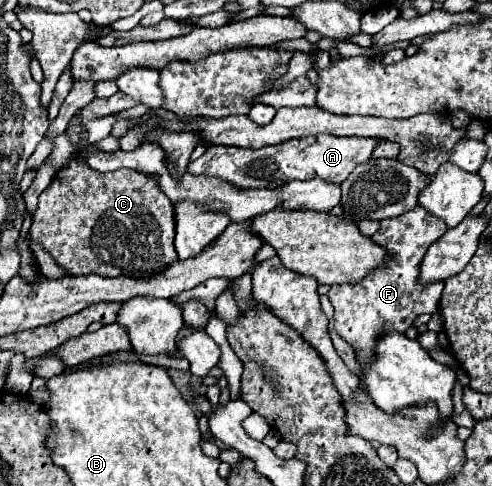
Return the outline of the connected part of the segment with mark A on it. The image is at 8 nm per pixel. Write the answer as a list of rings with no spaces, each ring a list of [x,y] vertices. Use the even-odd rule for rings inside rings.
[[[330,133],[320,135],[308,135],[308,137],[296,137],[292,141],[284,141],[280,145],[260,147],[260,149],[240,149],[240,147],[224,147],[224,145],[212,145],[206,149],[206,153],[188,163],[188,173],[192,175],[210,175],[210,177],[222,177],[230,181],[232,185],[240,189],[260,189],[266,187],[274,179],[314,179],[322,177],[332,183],[342,183],[352,173],[352,169],[372,157],[372,151],[376,149],[378,139],[360,139],[360,137],[336,137]]]

